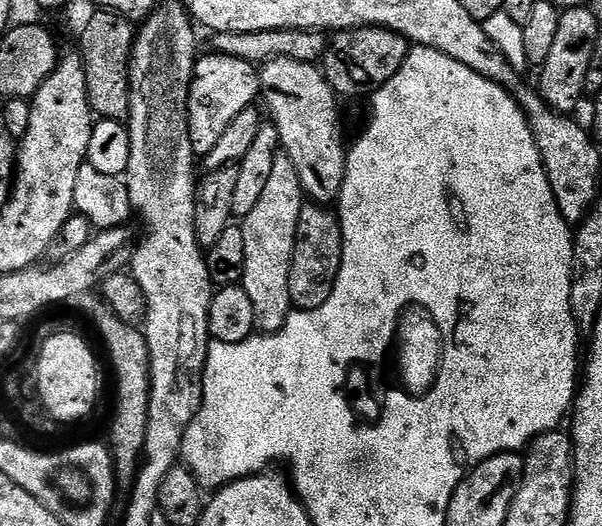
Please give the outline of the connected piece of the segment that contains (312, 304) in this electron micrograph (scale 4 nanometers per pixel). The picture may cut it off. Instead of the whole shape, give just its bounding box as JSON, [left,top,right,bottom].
[290,204,342,310]

